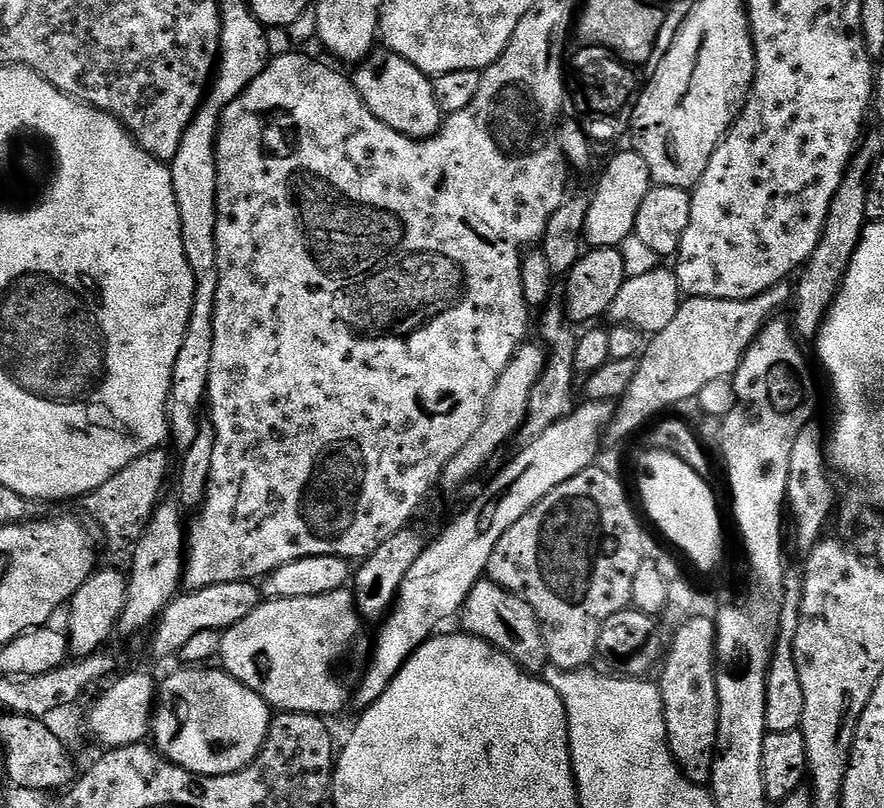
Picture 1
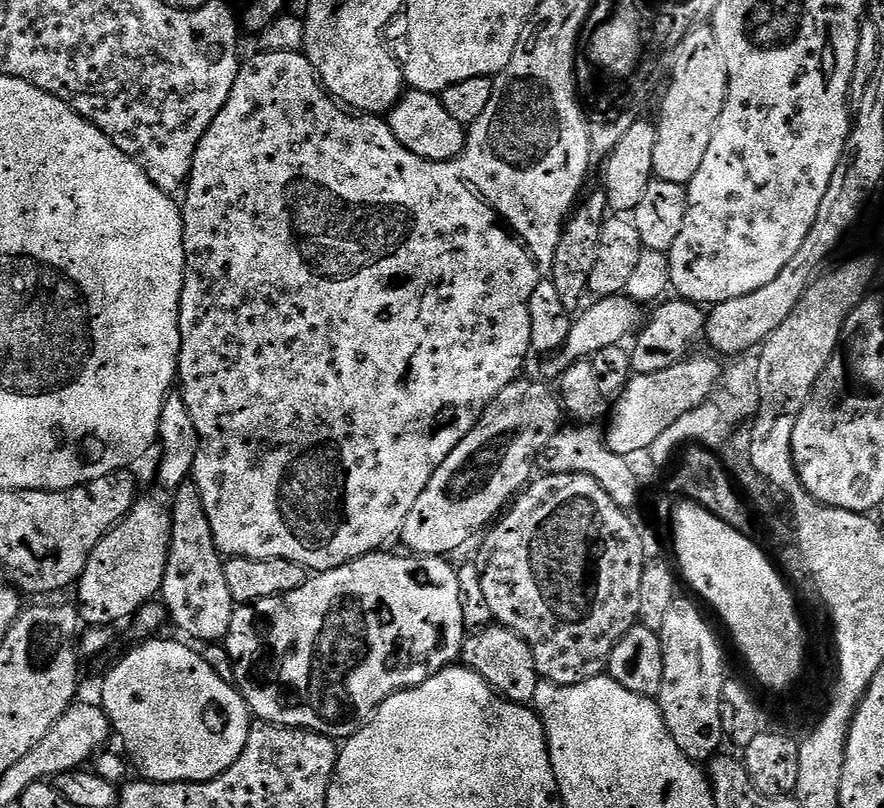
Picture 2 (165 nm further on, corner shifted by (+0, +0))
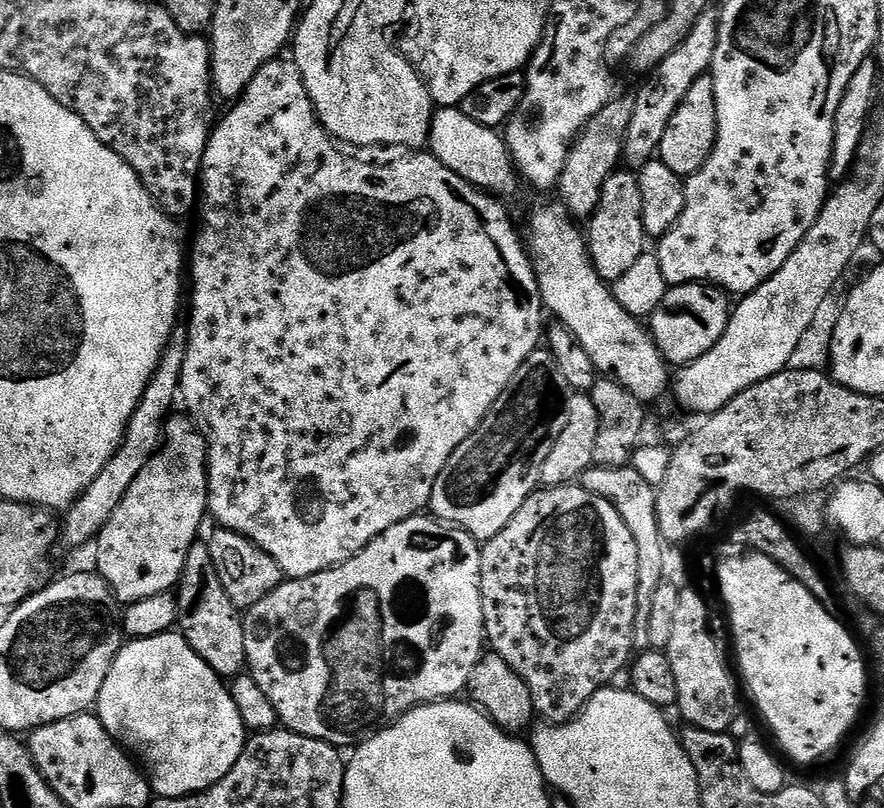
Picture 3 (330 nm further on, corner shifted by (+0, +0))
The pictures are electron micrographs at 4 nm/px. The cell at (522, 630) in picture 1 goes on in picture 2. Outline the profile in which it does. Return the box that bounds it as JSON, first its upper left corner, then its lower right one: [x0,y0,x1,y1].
[462,626,541,705]

